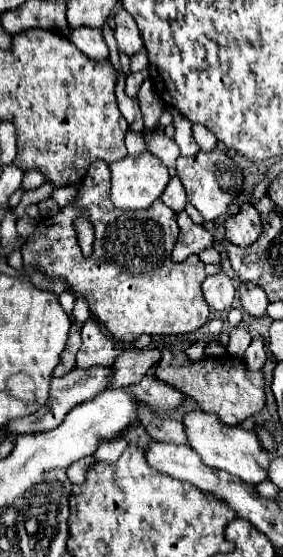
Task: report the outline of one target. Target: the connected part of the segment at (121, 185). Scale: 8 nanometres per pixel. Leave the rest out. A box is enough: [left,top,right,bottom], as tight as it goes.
[109,151,169,209]

